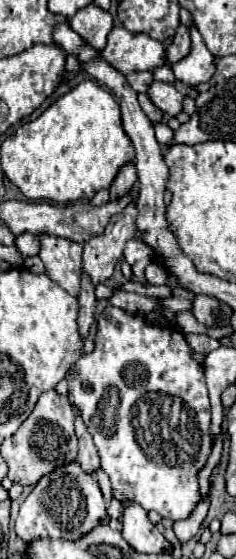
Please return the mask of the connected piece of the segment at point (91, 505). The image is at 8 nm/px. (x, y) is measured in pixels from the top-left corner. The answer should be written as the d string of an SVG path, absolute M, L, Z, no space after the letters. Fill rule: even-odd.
M78 462L58 466L32 488L16 518L16 534L24 542L32 538L66 538L76 540L96 526L96 520L106 518L106 506L96 478L82 470Z

